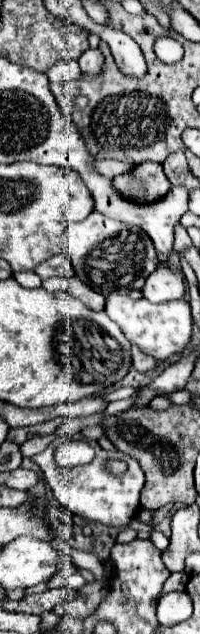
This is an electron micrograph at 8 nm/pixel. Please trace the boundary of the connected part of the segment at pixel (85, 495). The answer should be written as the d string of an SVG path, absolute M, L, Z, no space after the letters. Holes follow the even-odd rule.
M57 437L53 439L45 451L33 455L33 461L41 467L43 475L45 475L45 481L49 483L49 487L53 489L53 495L59 499L61 505L65 505L73 515L79 515L83 517L85 521L91 521L91 523L103 523L107 527L127 527L133 517L137 515L137 509L139 509L139 491L143 489L143 483L145 483L145 475L139 467L139 463L125 455L125 453L119 453L119 451L105 451L99 447L97 441L93 439L85 439L93 449L95 449L95 457L91 463L87 465L77 465L77 467L69 467L69 469L63 469L55 463L55 451L61 443L65 443L67 437ZM107 459L125 459L127 461L127 473L117 479L117 477L111 477L105 469L105 461Z

